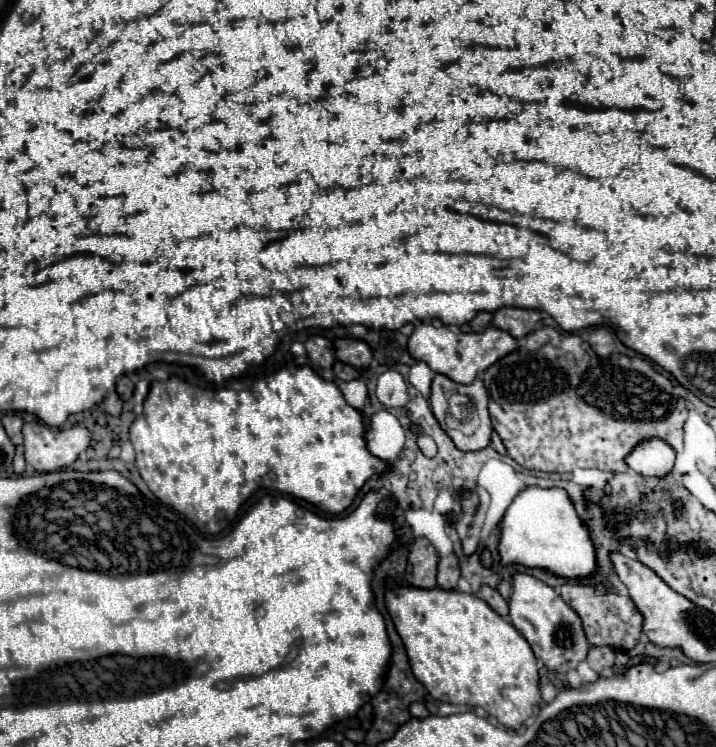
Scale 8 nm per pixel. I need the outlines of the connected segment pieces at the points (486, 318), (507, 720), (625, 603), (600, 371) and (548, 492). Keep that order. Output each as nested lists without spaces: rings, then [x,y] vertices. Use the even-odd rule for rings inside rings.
[[[479,312],[479,314],[471,320],[469,326],[471,326],[473,332],[483,332],[483,330],[491,324],[491,318],[493,318],[493,316],[491,316],[489,312]]]
[[[397,588],[385,592],[391,620],[407,648],[409,664],[415,678],[427,688],[437,702],[481,706],[489,716],[497,718],[509,730],[519,730],[523,722],[533,714],[533,706],[541,702],[537,658],[527,640],[497,612],[493,612],[481,598],[463,594],[457,590],[421,590],[421,588]]]
[[[563,584],[561,586],[561,598],[577,612],[577,616],[583,622],[583,630],[587,636],[587,642],[591,646],[609,646],[613,650],[629,652],[637,646],[643,626],[643,616],[635,608],[631,598],[623,598],[615,592],[611,592],[609,584],[605,586],[591,586],[591,584]]]
[[[549,330],[549,340],[539,350],[529,350],[525,342],[499,362],[489,366],[481,380],[489,392],[489,414],[493,428],[501,436],[507,454],[529,470],[543,472],[573,472],[575,468],[601,468],[613,472],[627,472],[623,458],[643,438],[663,438],[677,452],[683,450],[683,422],[687,410],[675,412],[677,398],[673,396],[673,382],[657,372],[651,362],[643,358],[627,358],[615,354],[599,358],[591,346],[577,334]]]
[[[527,486],[507,506],[499,522],[499,562],[501,566],[521,564],[525,568],[543,568],[559,578],[591,578],[597,570],[591,530],[579,518],[569,494],[563,488]]]

